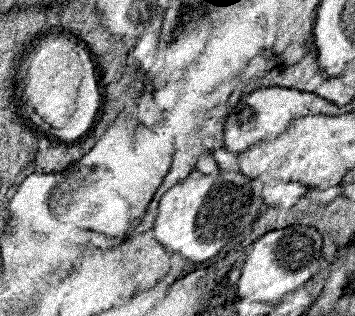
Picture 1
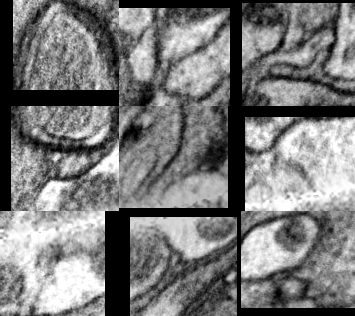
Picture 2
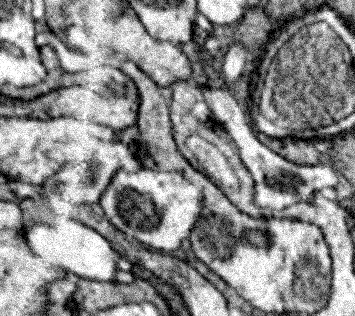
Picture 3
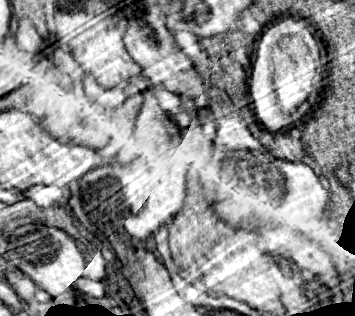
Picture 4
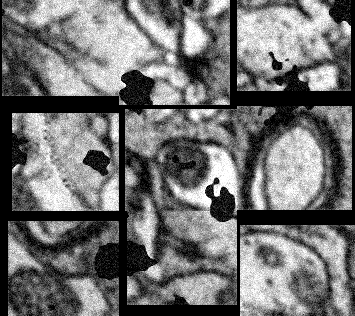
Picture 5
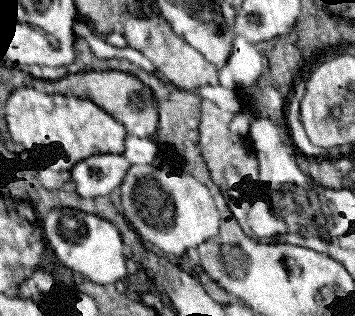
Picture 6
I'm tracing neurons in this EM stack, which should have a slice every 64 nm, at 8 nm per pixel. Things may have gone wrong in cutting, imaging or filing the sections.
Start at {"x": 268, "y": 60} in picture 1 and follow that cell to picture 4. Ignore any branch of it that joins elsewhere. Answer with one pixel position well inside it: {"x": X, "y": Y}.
{"x": 64, "y": 62}

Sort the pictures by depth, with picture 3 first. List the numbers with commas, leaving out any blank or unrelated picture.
3, 2, 6, 5, 1, 4

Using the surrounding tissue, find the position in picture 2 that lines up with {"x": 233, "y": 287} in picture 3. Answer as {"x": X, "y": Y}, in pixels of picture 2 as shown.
{"x": 98, "y": 295}

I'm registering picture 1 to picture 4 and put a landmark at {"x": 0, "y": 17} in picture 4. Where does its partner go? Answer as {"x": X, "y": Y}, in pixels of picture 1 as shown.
{"x": 324, "y": 33}

